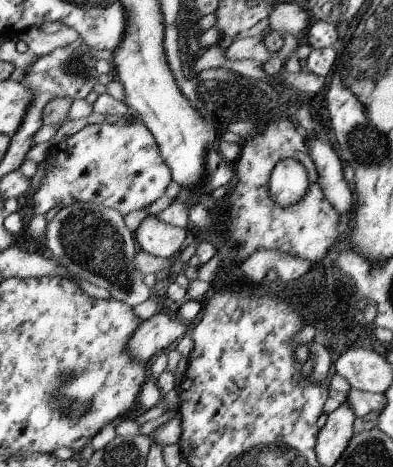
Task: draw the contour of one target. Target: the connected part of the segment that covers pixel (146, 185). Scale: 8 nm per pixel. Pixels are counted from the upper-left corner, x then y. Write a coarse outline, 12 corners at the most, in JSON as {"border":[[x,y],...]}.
{"border":[[142,123],[86,125],[44,159],[32,197],[124,217],[172,181]]}

